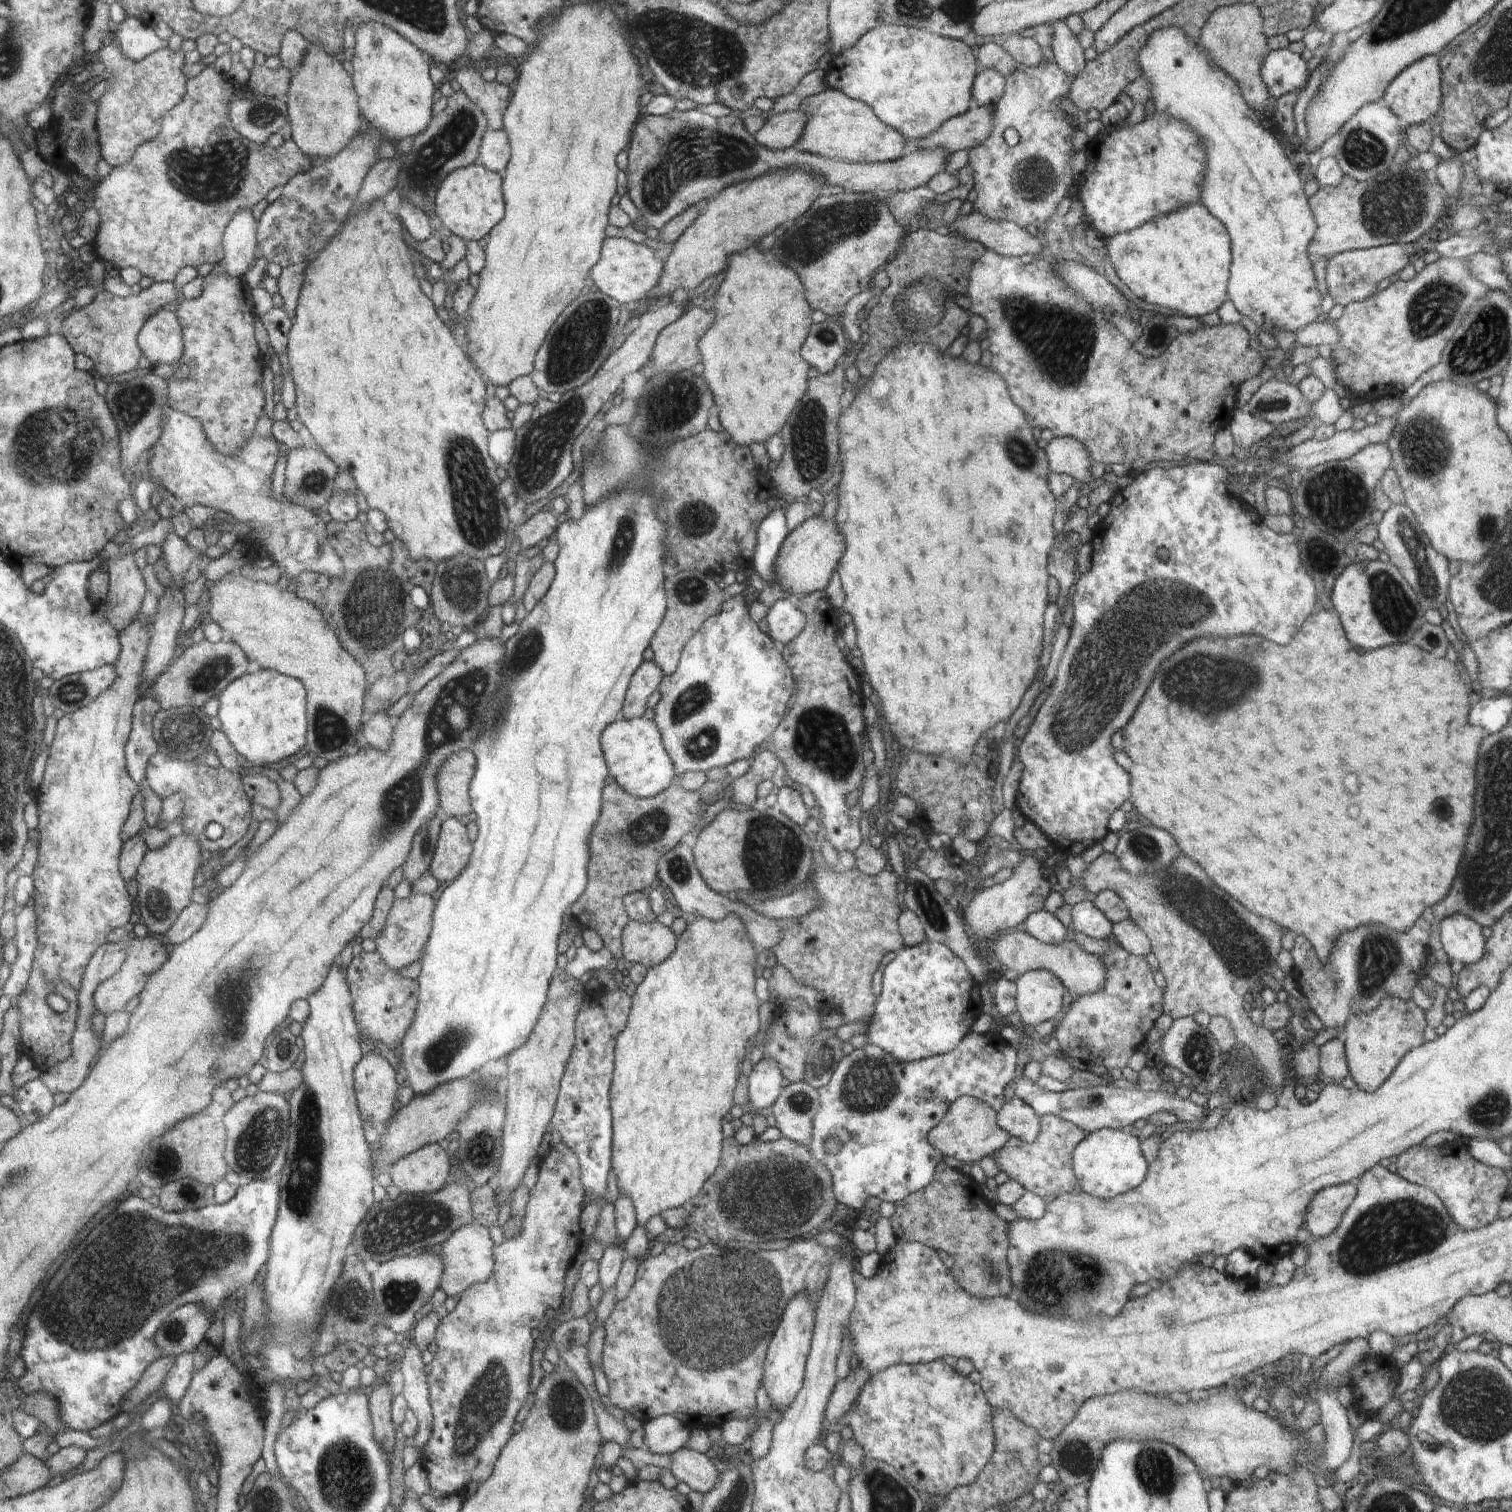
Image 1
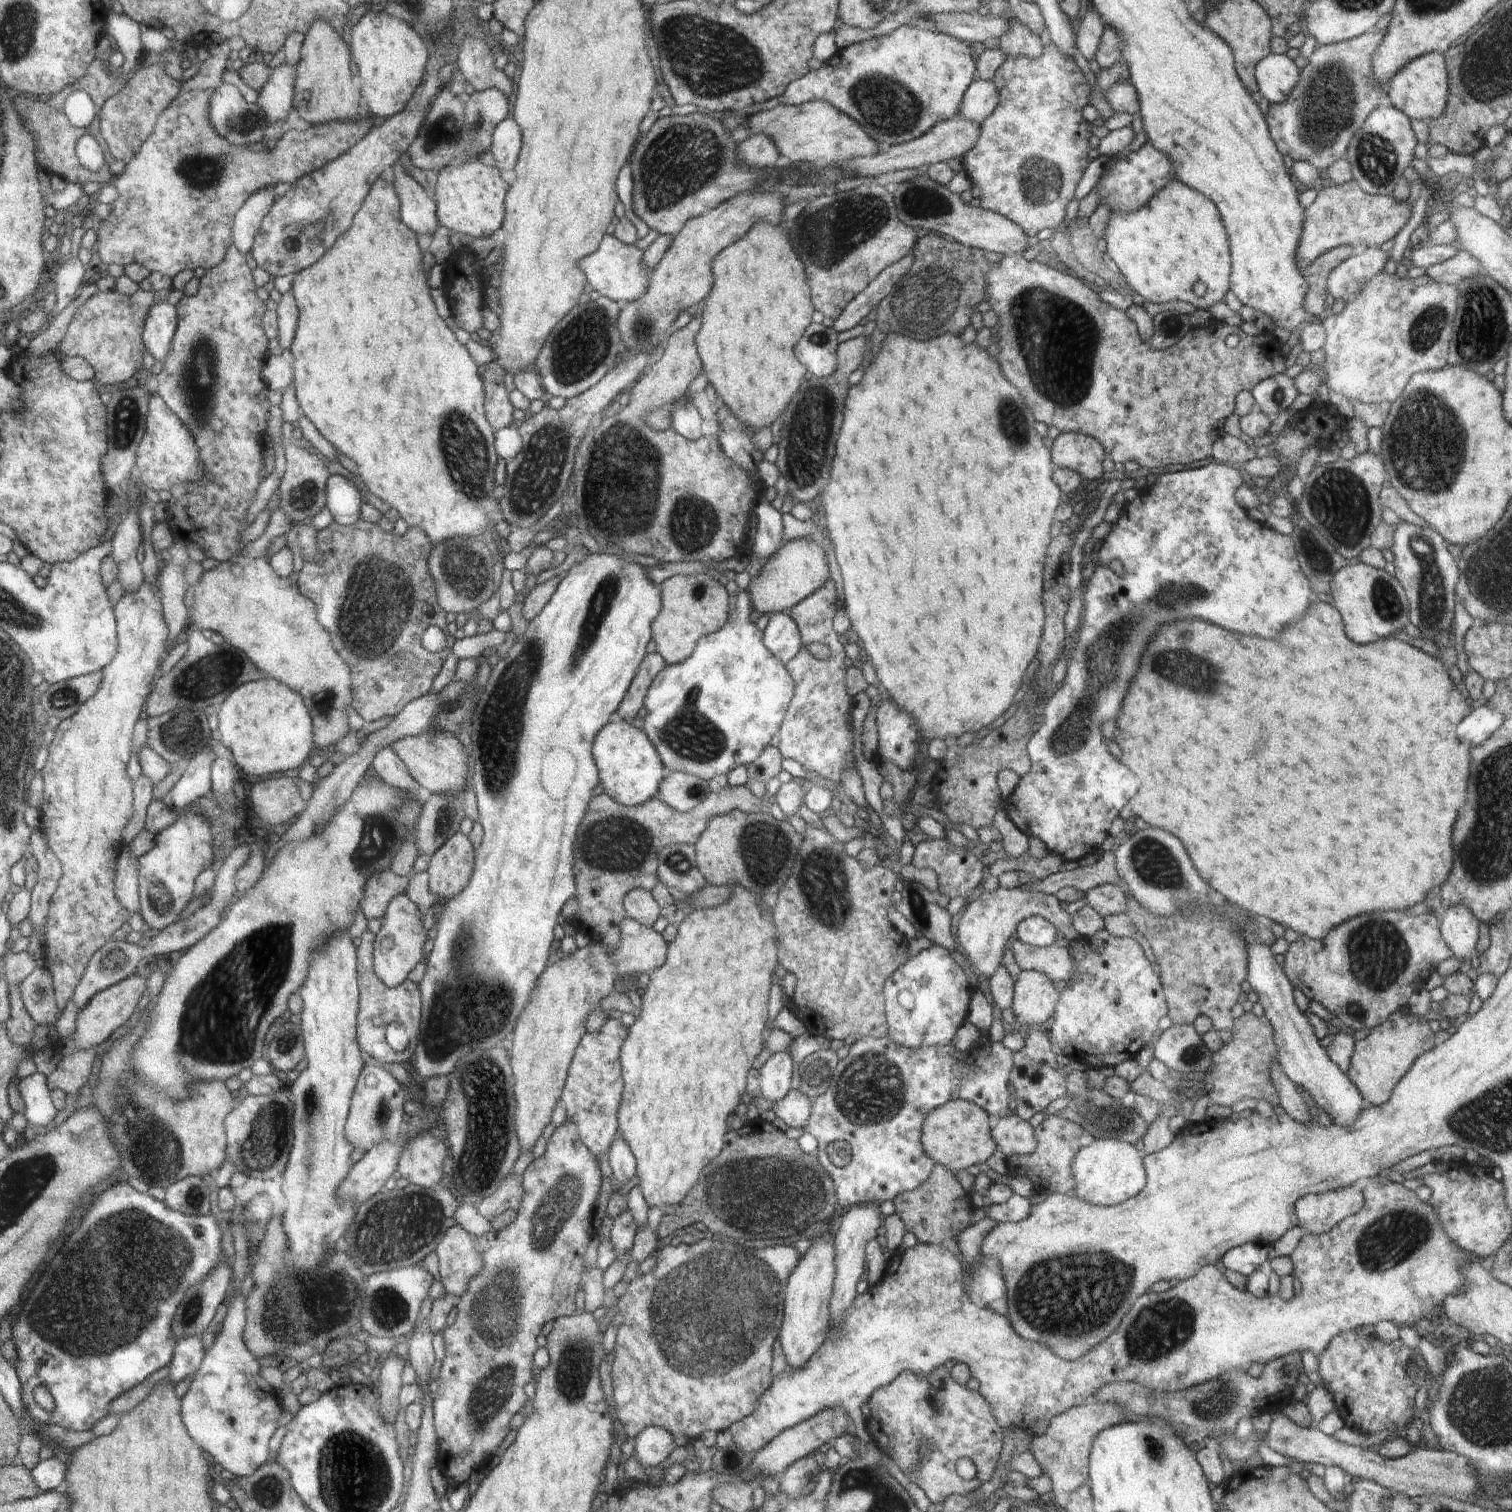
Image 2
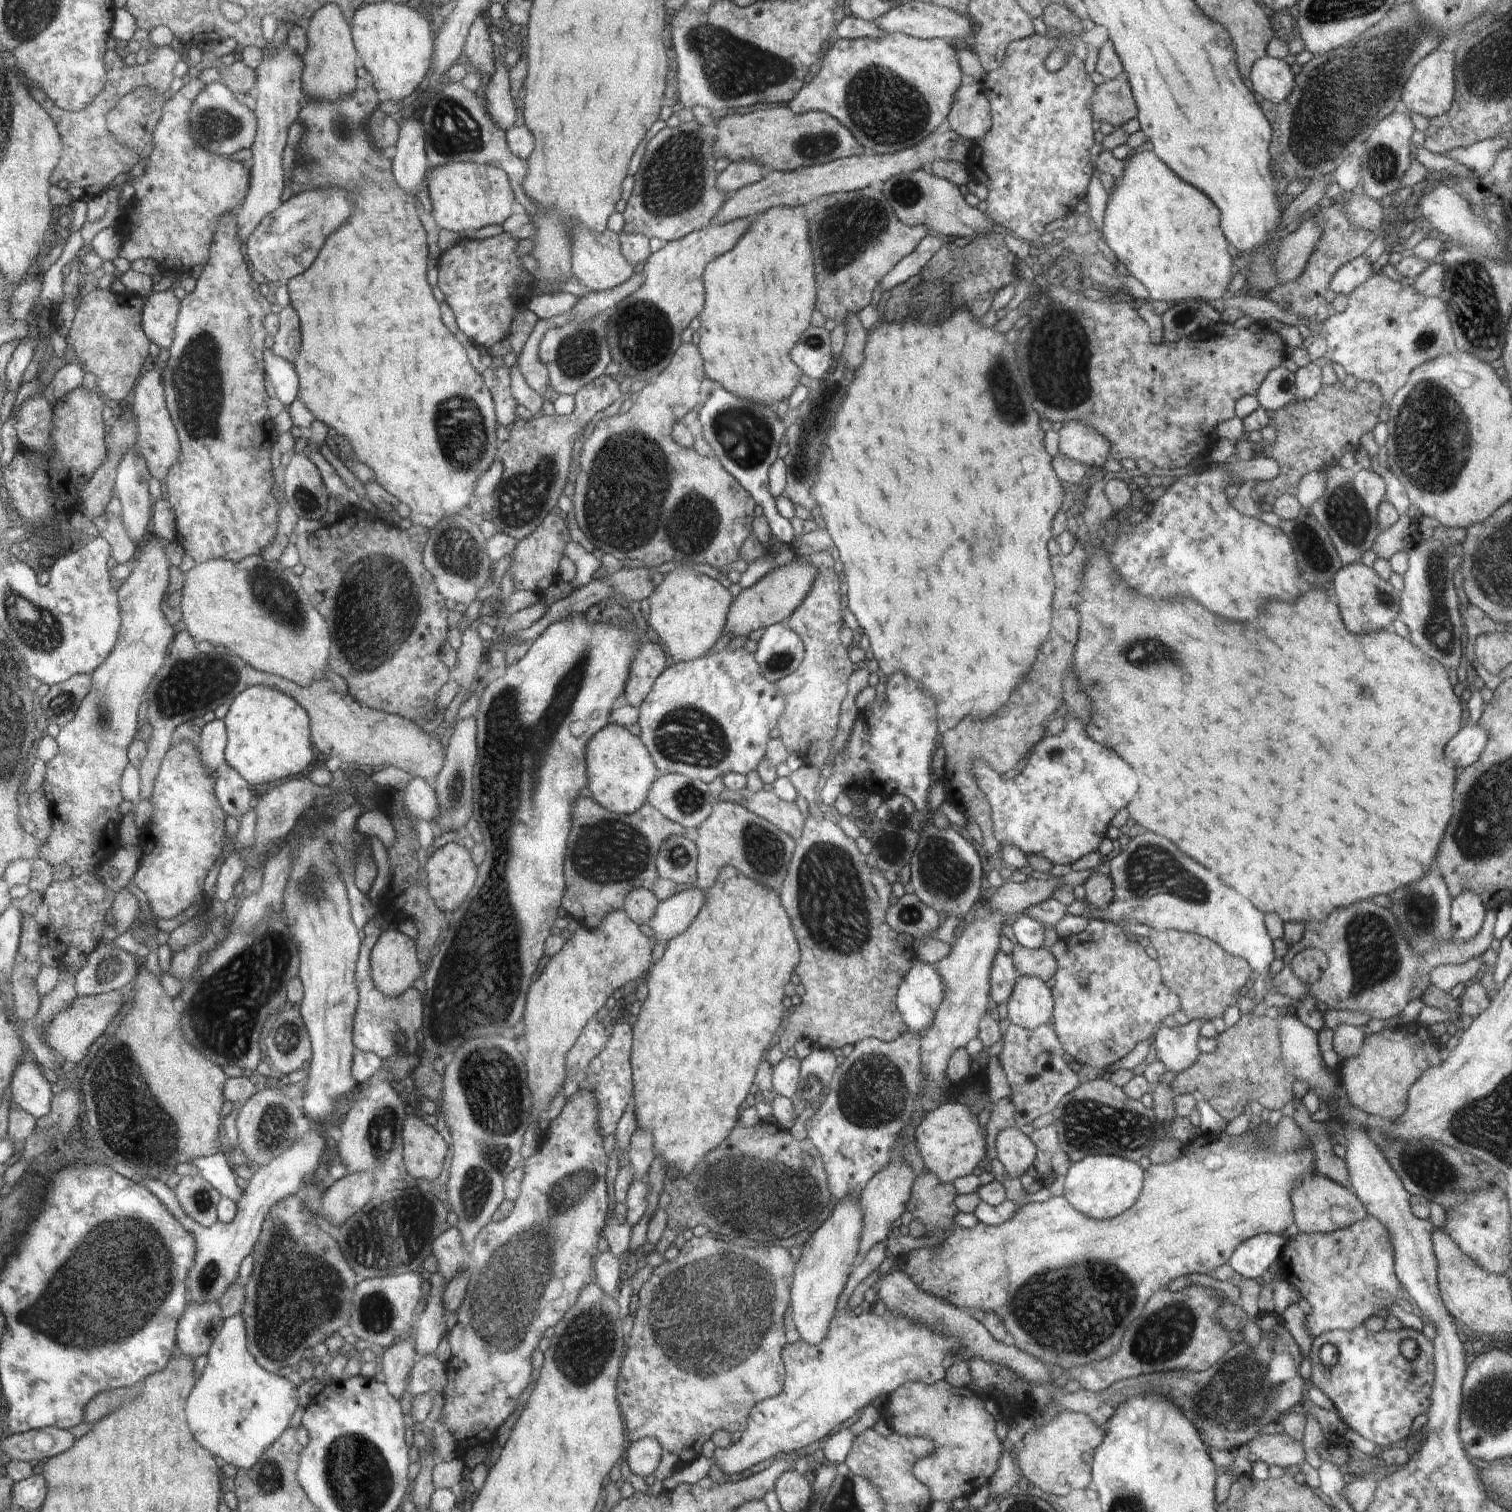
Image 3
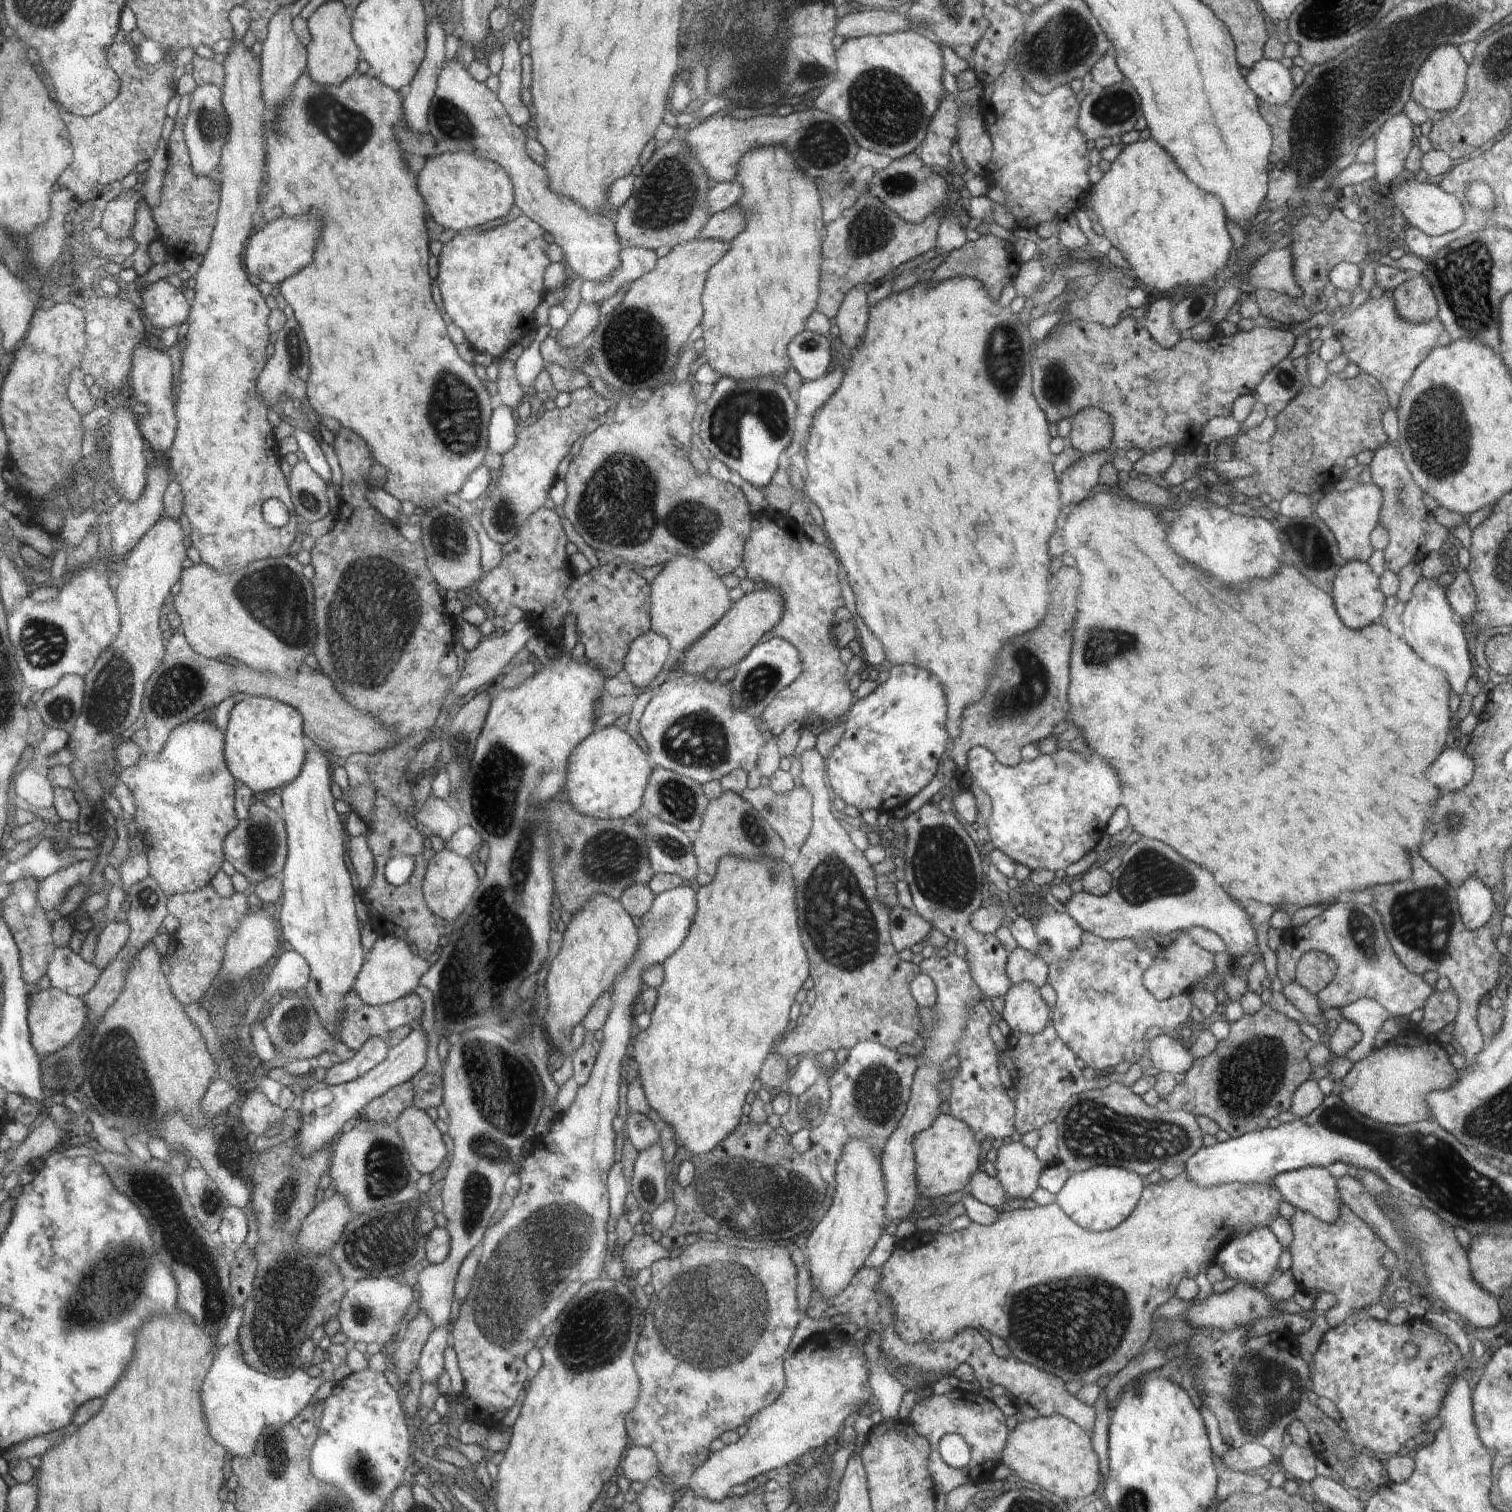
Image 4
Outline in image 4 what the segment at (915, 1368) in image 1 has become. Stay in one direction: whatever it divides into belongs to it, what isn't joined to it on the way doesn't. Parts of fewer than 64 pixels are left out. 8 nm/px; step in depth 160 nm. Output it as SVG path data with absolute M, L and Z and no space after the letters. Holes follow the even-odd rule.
M954 1389L943 1395L932 1394L913 1406L907 1420L912 1421L919 1433L926 1435L933 1444L929 1469L941 1498L962 1484L979 1484L990 1480L1000 1458L1003 1458L1002 1450L1005 1450L1004 1446L1007 1445L1006 1438L1009 1438L1004 1414L998 1410L996 1404L992 1404L992 1400L986 1400L986 1393L970 1394ZM950 1433L962 1436L971 1448L970 1462L964 1468L952 1468L940 1456L939 1442Z

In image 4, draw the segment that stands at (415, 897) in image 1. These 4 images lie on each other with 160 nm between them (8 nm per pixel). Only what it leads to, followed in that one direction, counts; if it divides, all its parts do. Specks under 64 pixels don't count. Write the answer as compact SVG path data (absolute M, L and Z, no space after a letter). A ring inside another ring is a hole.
M392 936L378 938L369 953L370 958L366 959L362 972L357 974L357 980L353 984L360 1000L367 1005L389 1005L410 994L419 985L420 976L428 973L431 967L427 960L412 954L404 940Z

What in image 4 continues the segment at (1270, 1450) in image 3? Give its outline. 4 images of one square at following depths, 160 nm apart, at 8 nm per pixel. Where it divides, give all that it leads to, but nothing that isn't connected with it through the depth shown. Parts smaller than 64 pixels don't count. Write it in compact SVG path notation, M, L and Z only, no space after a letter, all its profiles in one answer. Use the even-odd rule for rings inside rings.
M1247 1442L1244 1446L1229 1448L1221 1459L1230 1470L1243 1473L1251 1473L1264 1467L1272 1468L1270 1451L1258 1443Z

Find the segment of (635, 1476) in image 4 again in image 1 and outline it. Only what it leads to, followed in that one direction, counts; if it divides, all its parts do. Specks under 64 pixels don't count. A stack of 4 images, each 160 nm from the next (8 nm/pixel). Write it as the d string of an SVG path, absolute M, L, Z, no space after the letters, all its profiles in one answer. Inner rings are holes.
M662 1415L643 1423L643 1448L654 1454L676 1453L687 1446L690 1430L678 1415Z

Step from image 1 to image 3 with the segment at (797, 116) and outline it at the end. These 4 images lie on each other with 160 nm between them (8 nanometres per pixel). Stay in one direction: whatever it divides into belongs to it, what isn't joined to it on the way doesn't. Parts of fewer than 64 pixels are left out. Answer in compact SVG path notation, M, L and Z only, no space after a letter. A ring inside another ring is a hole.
M750 161L724 165L718 175L721 192L728 198L734 191L757 183L763 178L761 169L762 167Z

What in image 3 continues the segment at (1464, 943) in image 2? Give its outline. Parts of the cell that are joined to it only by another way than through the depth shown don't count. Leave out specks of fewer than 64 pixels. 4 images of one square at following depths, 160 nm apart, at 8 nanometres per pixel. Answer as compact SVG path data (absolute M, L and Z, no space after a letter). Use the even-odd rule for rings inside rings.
M1465 890L1451 902L1451 923L1453 938L1467 941L1481 931L1487 910L1482 899L1474 891Z

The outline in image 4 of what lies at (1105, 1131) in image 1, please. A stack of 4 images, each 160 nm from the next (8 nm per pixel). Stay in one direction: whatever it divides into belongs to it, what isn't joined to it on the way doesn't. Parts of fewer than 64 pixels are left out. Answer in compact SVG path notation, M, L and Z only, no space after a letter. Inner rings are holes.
M1098 1165L1087 1171L1070 1174L1056 1195L1056 1202L1068 1218L1078 1222L1078 1226L1092 1232L1104 1232L1115 1229L1133 1213L1143 1190L1144 1182L1139 1174L1124 1167Z

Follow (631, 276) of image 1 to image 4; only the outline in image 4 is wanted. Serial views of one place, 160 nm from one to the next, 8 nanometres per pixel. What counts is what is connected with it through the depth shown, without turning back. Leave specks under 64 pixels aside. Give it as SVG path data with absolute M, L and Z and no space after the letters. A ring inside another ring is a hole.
M446 61L429 108L427 133L436 140L440 153L474 153L503 166L514 183L518 208L537 222L563 250L563 263L584 281L609 277L621 265L620 236L616 224L602 213L586 210L574 199L551 190L549 174L527 153L526 133L516 126L502 102L484 84L476 82L466 68Z

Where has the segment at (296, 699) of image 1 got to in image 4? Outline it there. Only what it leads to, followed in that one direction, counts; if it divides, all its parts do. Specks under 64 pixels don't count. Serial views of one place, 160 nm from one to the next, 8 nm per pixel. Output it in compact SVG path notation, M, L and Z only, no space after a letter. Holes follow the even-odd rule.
M250 695L236 703L225 736L225 755L233 777L253 793L276 790L296 780L307 755L302 724L305 719L294 707L276 699Z

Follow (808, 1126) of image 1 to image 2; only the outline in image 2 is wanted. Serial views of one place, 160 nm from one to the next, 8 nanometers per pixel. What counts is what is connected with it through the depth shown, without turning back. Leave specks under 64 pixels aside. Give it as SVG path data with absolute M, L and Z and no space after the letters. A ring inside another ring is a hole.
M790 1089L784 1098L768 1106L774 1111L775 1117L792 1128L806 1128L812 1108L811 1100L800 1089Z

